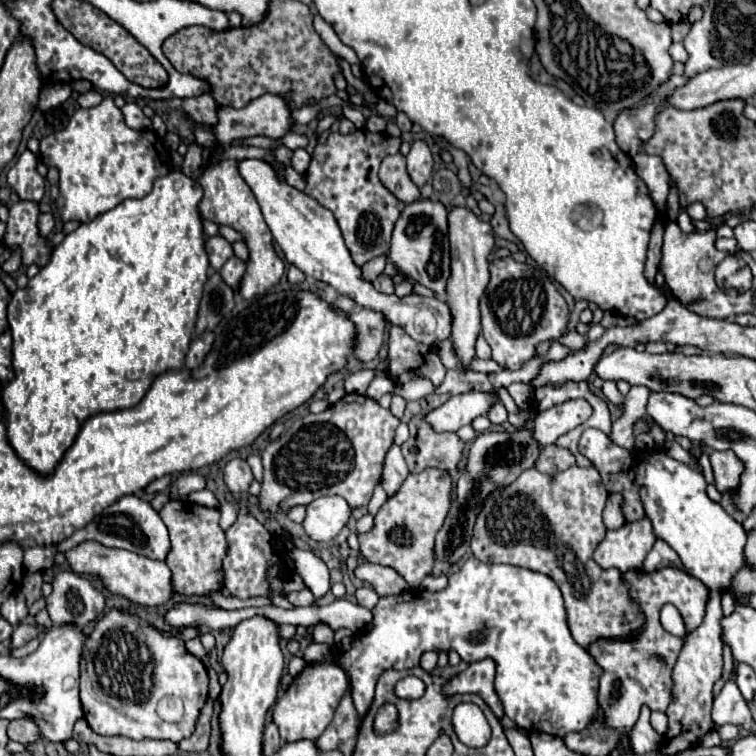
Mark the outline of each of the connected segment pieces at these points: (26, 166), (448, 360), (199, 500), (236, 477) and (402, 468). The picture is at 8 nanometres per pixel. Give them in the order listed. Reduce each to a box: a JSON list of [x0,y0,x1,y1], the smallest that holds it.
[[7,150,45,202],[437,340,463,368],[189,488,219,508],[223,458,253,496],[381,444,409,496]]

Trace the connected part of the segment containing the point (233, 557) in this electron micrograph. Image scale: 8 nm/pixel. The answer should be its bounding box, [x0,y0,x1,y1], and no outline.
[223,506,283,598]

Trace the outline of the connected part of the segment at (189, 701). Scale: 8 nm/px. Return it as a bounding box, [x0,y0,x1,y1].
[81,608,209,742]

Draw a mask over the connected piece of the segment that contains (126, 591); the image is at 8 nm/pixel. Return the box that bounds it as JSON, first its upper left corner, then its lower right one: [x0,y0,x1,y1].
[67,542,175,606]

